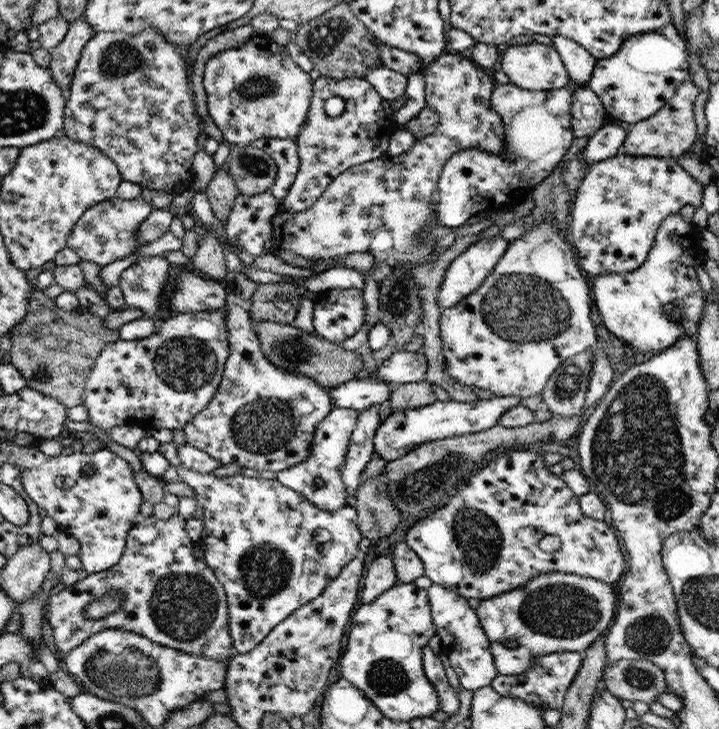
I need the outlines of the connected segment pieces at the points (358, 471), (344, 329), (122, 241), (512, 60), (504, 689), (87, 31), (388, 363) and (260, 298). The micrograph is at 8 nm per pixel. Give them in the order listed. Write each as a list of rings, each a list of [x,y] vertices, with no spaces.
[[[380,404],[358,412],[358,422],[350,437],[350,443],[348,443],[346,461],[340,467],[340,478],[346,484],[346,494],[351,501],[361,484],[360,476],[374,453],[373,438],[381,423],[379,411]]]
[[[362,287],[332,288],[313,298],[315,331],[332,344],[340,345],[354,336],[365,322],[366,308]]]
[[[115,197],[112,200],[104,200],[100,205],[92,206],[68,237],[68,247],[72,249],[82,261],[90,262],[107,269],[115,261],[126,259],[136,254],[142,246],[138,241],[139,227],[150,217],[154,207],[142,197],[124,200]]]
[[[536,42],[509,44],[500,62],[509,82],[526,90],[563,89],[571,82],[553,45]]]
[[[573,651],[558,652],[555,654],[539,657],[535,661],[535,666],[527,674],[520,675],[499,675],[492,680],[490,686],[500,696],[506,698],[518,698],[532,704],[534,708],[540,711],[561,710],[563,702],[572,681],[577,676],[578,670],[582,667],[584,656]]]
[[[82,14],[70,23],[68,32],[60,44],[49,51],[51,54],[49,70],[56,83],[62,87],[66,100],[70,96],[72,77],[75,76],[76,65],[80,62],[84,45],[88,44],[94,33],[92,25],[86,21],[86,17]]]
[[[396,351],[389,358],[378,364],[374,371],[362,368],[356,379],[370,379],[382,381],[385,388],[390,388],[391,384],[406,384],[409,382],[424,381],[426,376],[427,358],[420,351]]]
[[[284,280],[258,284],[252,295],[250,320],[252,323],[273,321],[292,324],[299,310],[301,294],[308,294],[308,290]]]

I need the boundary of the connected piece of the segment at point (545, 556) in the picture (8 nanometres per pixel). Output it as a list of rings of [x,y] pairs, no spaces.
[[[538,448],[508,449],[494,453],[488,462],[470,475],[470,479],[460,486],[458,493],[452,495],[444,507],[436,507],[434,511],[428,512],[426,517],[416,520],[415,524],[408,528],[405,543],[420,557],[425,575],[434,584],[444,586],[446,589],[465,596],[466,599],[486,600],[498,594],[515,590],[516,587],[524,585],[538,574],[554,571],[588,576],[611,585],[616,585],[622,579],[626,574],[627,559],[624,559],[624,554],[621,553],[621,544],[617,538],[616,530],[608,520],[591,519],[582,512],[579,496],[564,483],[564,479],[560,475],[549,471],[549,467],[544,465],[543,455],[544,453]]]

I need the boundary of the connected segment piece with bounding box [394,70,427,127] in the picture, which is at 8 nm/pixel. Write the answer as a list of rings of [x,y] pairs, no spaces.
[[[416,71],[407,76],[406,103],[394,113],[394,122],[398,127],[406,126],[407,123],[418,115],[427,106],[425,100],[425,82],[423,71]]]

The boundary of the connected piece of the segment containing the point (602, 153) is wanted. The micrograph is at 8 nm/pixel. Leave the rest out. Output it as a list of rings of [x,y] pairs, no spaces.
[[[607,121],[590,139],[581,152],[583,160],[589,165],[617,157],[623,147],[629,124]]]

